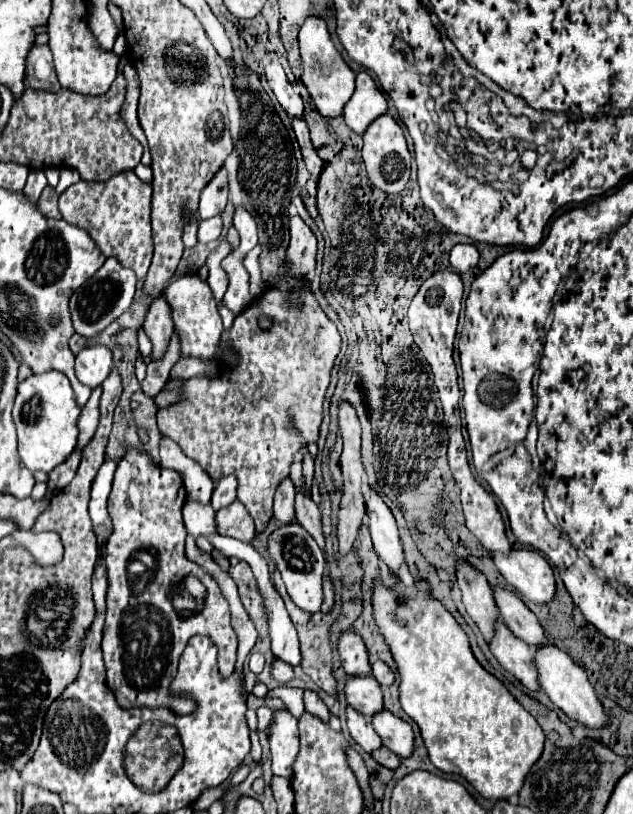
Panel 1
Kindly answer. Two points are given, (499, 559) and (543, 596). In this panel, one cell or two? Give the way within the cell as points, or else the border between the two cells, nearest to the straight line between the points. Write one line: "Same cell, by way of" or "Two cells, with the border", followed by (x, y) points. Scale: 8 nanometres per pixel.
Same cell, by way of (523, 578)

